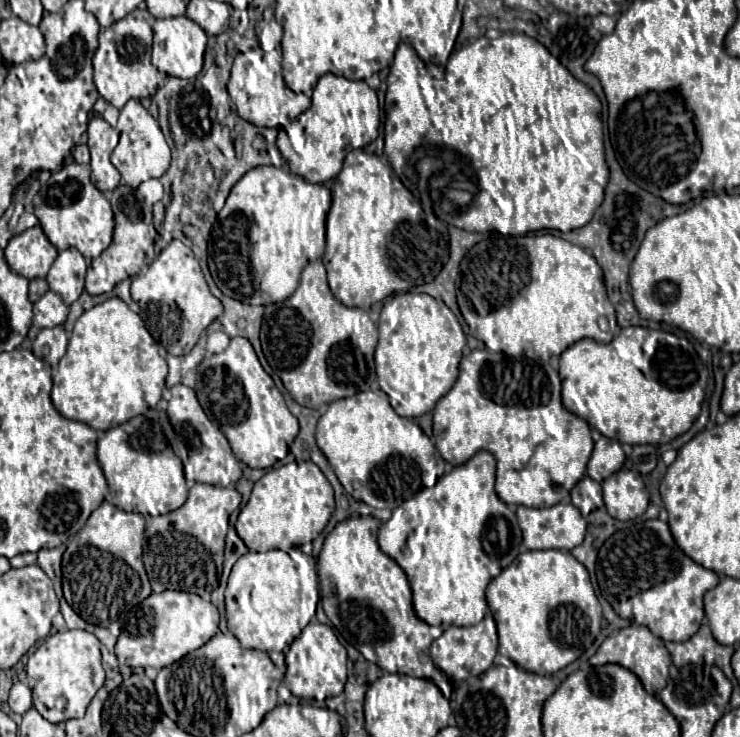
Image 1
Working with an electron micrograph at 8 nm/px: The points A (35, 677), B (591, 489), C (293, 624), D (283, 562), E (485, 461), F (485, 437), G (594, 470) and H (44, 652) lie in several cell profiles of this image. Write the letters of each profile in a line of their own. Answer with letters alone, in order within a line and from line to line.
A H
B
C D
E
F
G

